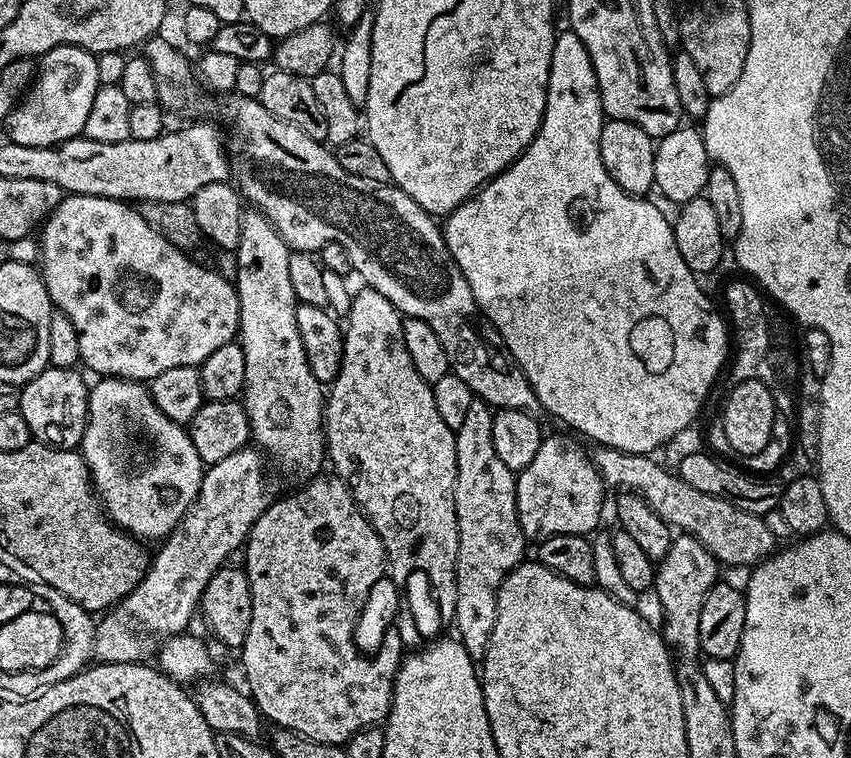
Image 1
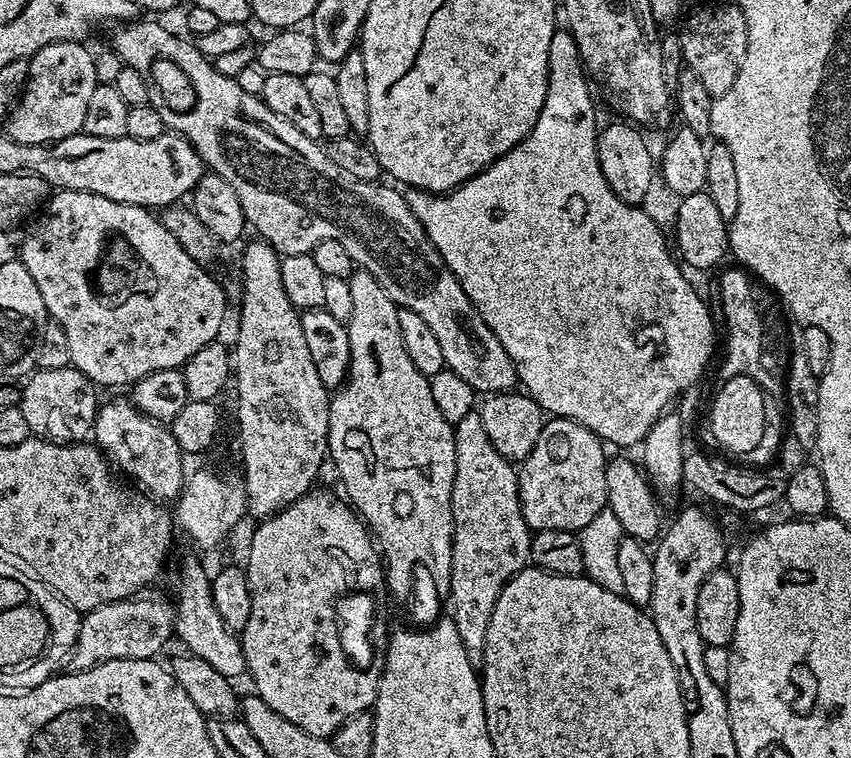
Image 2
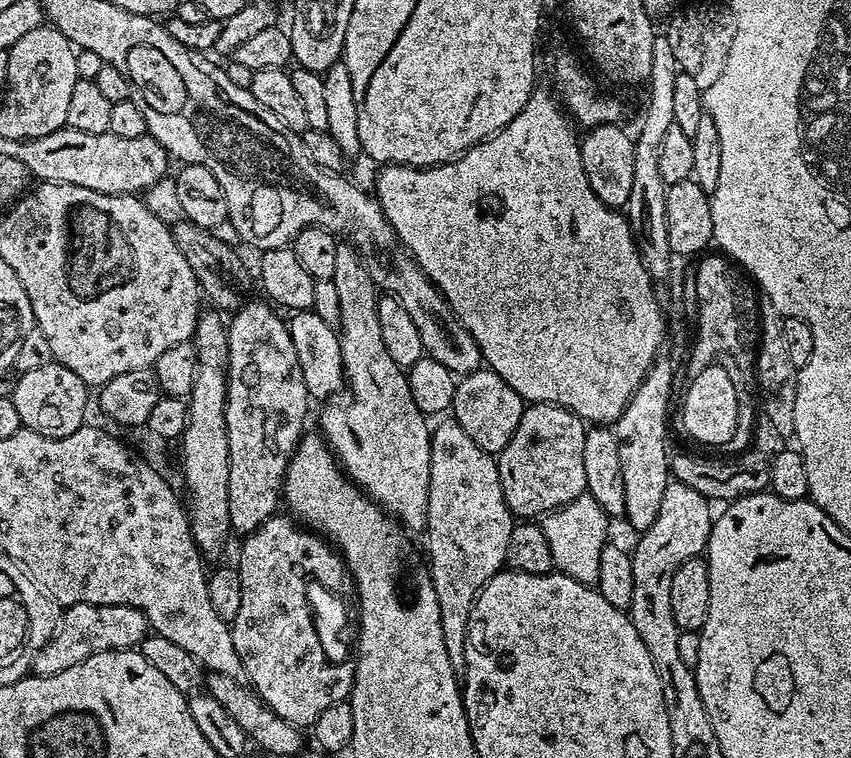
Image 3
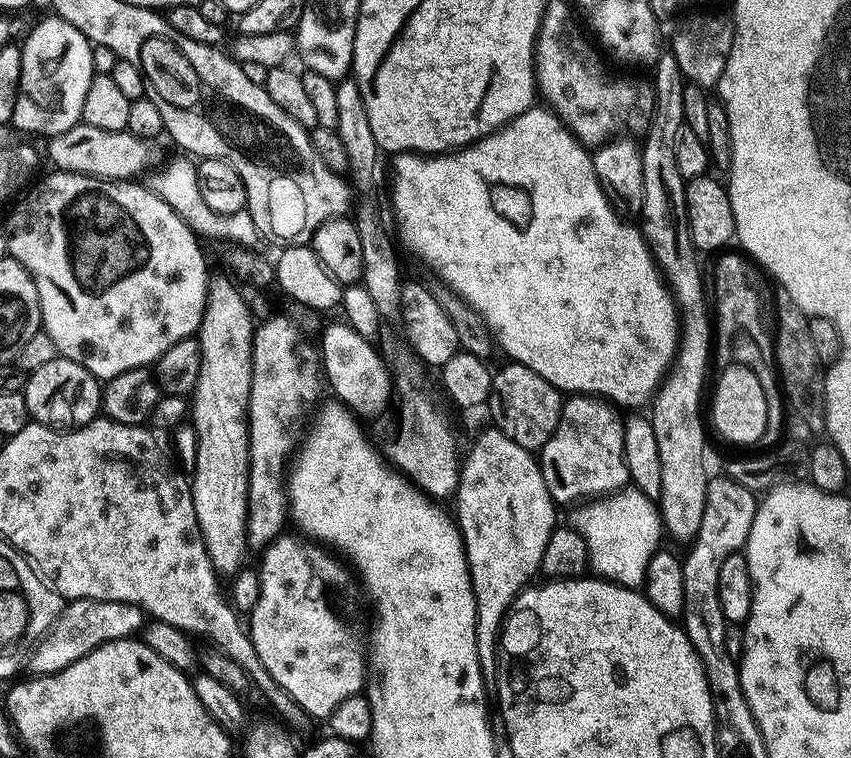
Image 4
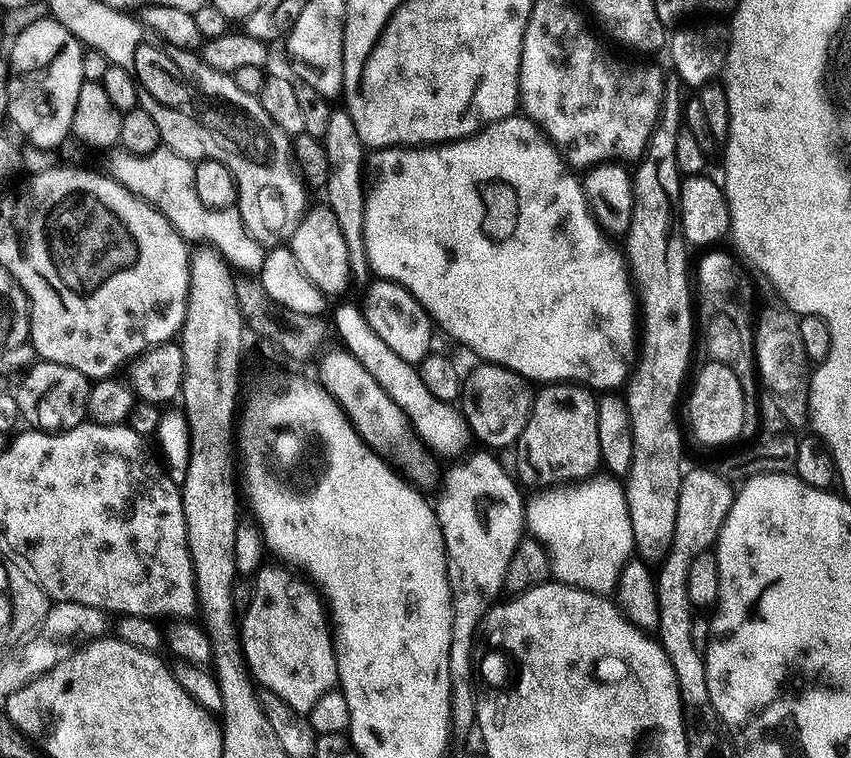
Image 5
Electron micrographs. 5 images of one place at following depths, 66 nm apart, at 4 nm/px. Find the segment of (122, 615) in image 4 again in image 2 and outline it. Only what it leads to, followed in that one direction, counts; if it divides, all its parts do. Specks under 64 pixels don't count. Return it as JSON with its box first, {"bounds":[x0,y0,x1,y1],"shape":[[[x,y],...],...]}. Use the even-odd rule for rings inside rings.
{"bounds":[74,594,174,669],"shape":[[[140,594],[127,600],[115,600],[87,609],[80,617],[80,629],[74,649],[77,669],[92,668],[107,660],[150,660],[159,657],[164,643],[174,636],[174,604],[164,596]]]}

